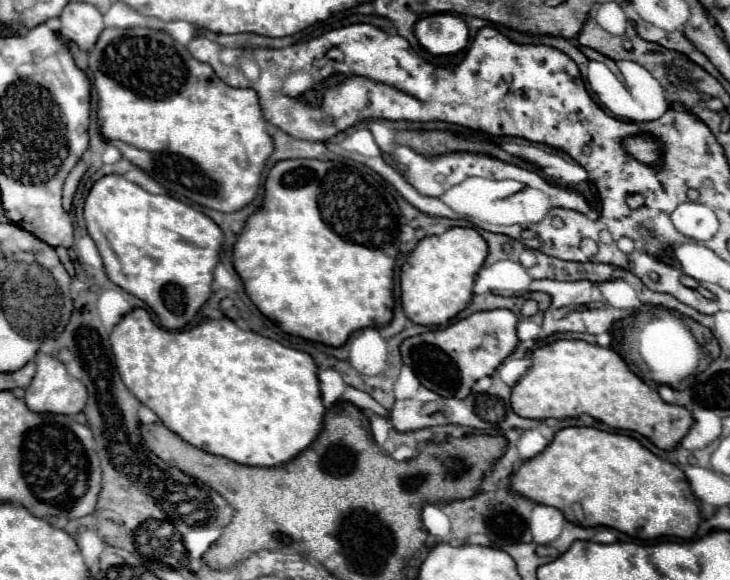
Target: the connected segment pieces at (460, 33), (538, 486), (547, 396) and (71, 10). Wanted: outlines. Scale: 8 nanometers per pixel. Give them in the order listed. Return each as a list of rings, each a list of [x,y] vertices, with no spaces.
[[[432,14],[414,26],[420,46],[434,56],[454,56],[468,46],[468,26],[456,14]]]
[[[564,428],[536,458],[512,474],[512,490],[558,508],[566,520],[580,526],[616,528],[636,540],[662,536],[692,538],[700,526],[698,500],[684,472],[658,458],[636,438],[596,428]]]
[[[556,340],[534,350],[528,374],[512,388],[512,408],[518,416],[536,420],[588,414],[610,428],[638,432],[662,450],[676,448],[694,424],[686,408],[664,402],[614,350],[582,340]]]
[[[68,2],[60,14],[60,34],[82,50],[90,50],[102,30],[102,14],[88,2]]]

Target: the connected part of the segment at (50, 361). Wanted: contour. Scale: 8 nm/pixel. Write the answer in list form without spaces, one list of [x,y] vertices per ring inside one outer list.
[[[38,352],[36,364],[38,364],[36,376],[26,388],[26,398],[24,398],[26,406],[34,412],[54,412],[54,414],[68,414],[68,416],[82,412],[86,406],[86,386],[78,378],[70,376],[66,366],[54,356]]]

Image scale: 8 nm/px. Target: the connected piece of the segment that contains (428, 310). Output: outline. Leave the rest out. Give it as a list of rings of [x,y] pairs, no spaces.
[[[450,228],[440,236],[426,236],[402,266],[402,308],[406,316],[424,326],[446,326],[472,300],[474,280],[488,256],[486,240],[474,228]]]

